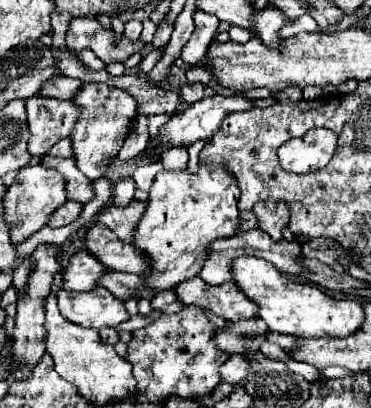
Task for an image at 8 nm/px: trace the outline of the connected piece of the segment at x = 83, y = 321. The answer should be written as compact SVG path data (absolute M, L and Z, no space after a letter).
M96 287L86 293L58 289L56 299L62 317L82 327L116 327L118 323L128 319L124 303L104 287Z

